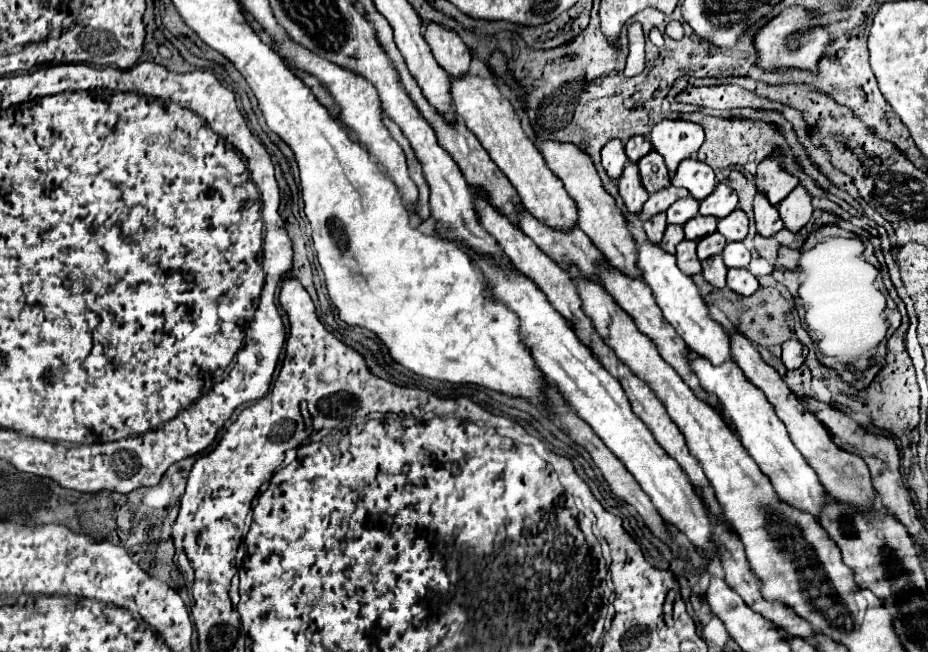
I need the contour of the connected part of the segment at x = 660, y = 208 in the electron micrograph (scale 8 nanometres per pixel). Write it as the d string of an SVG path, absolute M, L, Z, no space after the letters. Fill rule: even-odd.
M670 186L670 188L664 188L664 190L660 190L660 192L654 192L654 194L650 194L648 202L644 204L642 214L646 214L646 216L656 216L656 214L660 214L660 212L666 212L666 210L670 208L670 204L674 204L676 200L680 200L680 198L684 198L684 196L688 196L688 190L676 188L676 186Z

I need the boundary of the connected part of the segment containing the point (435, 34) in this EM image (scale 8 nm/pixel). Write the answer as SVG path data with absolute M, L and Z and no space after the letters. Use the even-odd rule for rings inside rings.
M426 24L424 38L432 48L436 62L448 72L450 78L460 78L470 72L470 52L460 36L438 24Z

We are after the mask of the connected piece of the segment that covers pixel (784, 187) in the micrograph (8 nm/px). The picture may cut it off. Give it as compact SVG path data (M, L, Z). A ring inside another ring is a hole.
M772 156L758 166L756 186L758 192L762 192L770 204L778 206L798 186L798 180L780 168L778 156Z

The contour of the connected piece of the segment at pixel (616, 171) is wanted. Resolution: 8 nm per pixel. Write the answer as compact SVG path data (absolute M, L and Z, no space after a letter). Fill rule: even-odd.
M610 140L602 148L602 166L604 166L606 174L610 176L610 180L618 180L622 176L626 162L628 162L628 158L624 154L624 146L620 140Z

